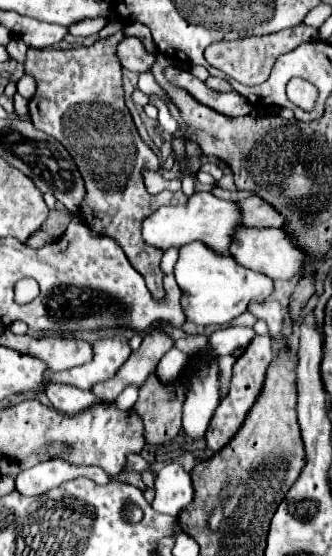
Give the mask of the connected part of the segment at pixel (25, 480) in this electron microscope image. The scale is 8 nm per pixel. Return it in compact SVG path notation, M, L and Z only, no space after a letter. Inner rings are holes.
M51 459L45 463L37 463L31 469L25 469L17 475L17 491L21 495L41 495L65 481L87 477L99 485L105 485L111 481L111 477L101 469L93 465L71 465L63 459Z

